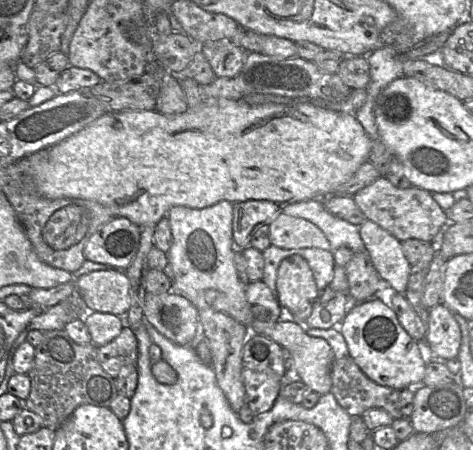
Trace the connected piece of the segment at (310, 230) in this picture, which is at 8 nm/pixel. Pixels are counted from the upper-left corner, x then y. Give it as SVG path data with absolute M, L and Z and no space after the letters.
M280 211L268 224L270 243L291 248L321 248L331 250L324 233L312 222Z

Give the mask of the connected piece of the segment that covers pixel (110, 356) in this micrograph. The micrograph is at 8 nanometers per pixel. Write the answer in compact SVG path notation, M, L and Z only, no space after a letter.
M125 327L114 340L98 347L98 361L114 379L122 372L137 367L138 343L134 332Z

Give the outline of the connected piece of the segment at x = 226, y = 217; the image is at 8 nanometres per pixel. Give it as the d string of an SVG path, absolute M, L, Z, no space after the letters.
M222 200L214 205L208 206L206 208L190 208L187 206L173 206L172 208L169 209L167 216L170 224L170 230L172 233L172 245L170 249L168 250L167 258L168 258L168 264L166 268L163 270L165 274L171 279L172 281L172 286L171 286L171 291L170 292L175 292L178 294L181 294L182 296L186 297L188 300L193 302L196 299L196 296L200 291L206 291L207 289L215 289L219 291L219 294L213 301L213 303L210 305L212 306L215 310L224 312L234 318L236 321L239 323L247 326L250 330L250 326L253 326L253 315L250 309L250 306L247 302L246 295L245 295L245 286L238 278L234 263L233 263L233 257L234 257L234 250L236 249L235 243L233 240L233 234L232 234L232 220L233 220L233 203L227 200Z

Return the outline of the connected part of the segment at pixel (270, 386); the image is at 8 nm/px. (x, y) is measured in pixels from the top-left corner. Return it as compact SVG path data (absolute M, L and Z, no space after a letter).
M244 367L242 379L246 393L246 404L254 416L270 410L279 396L281 376L257 372Z

